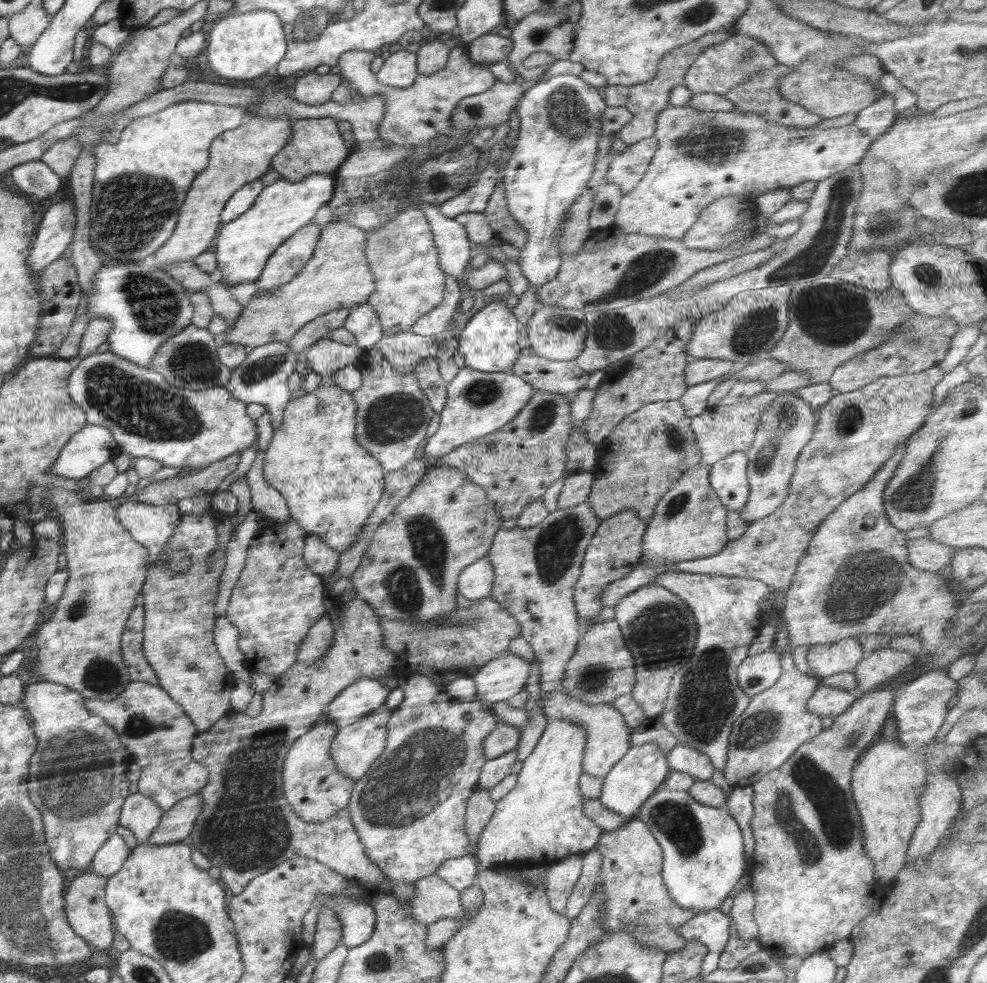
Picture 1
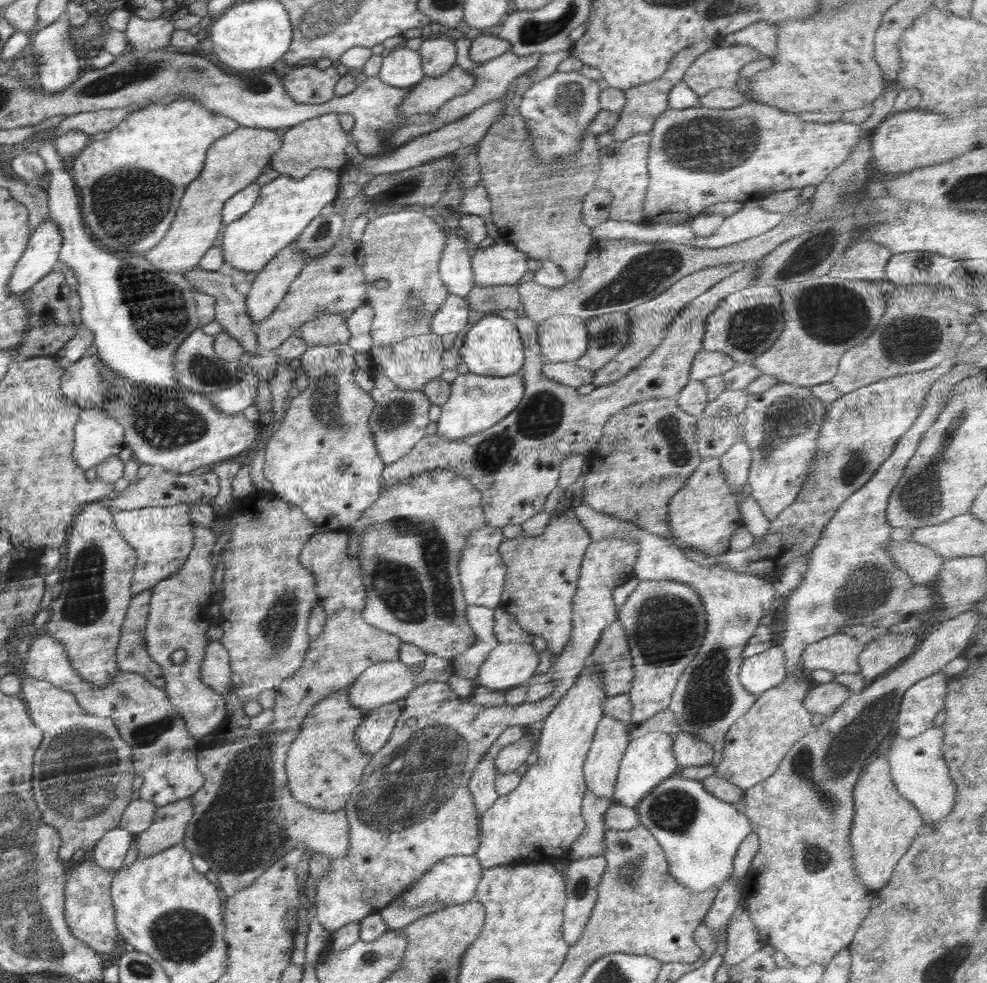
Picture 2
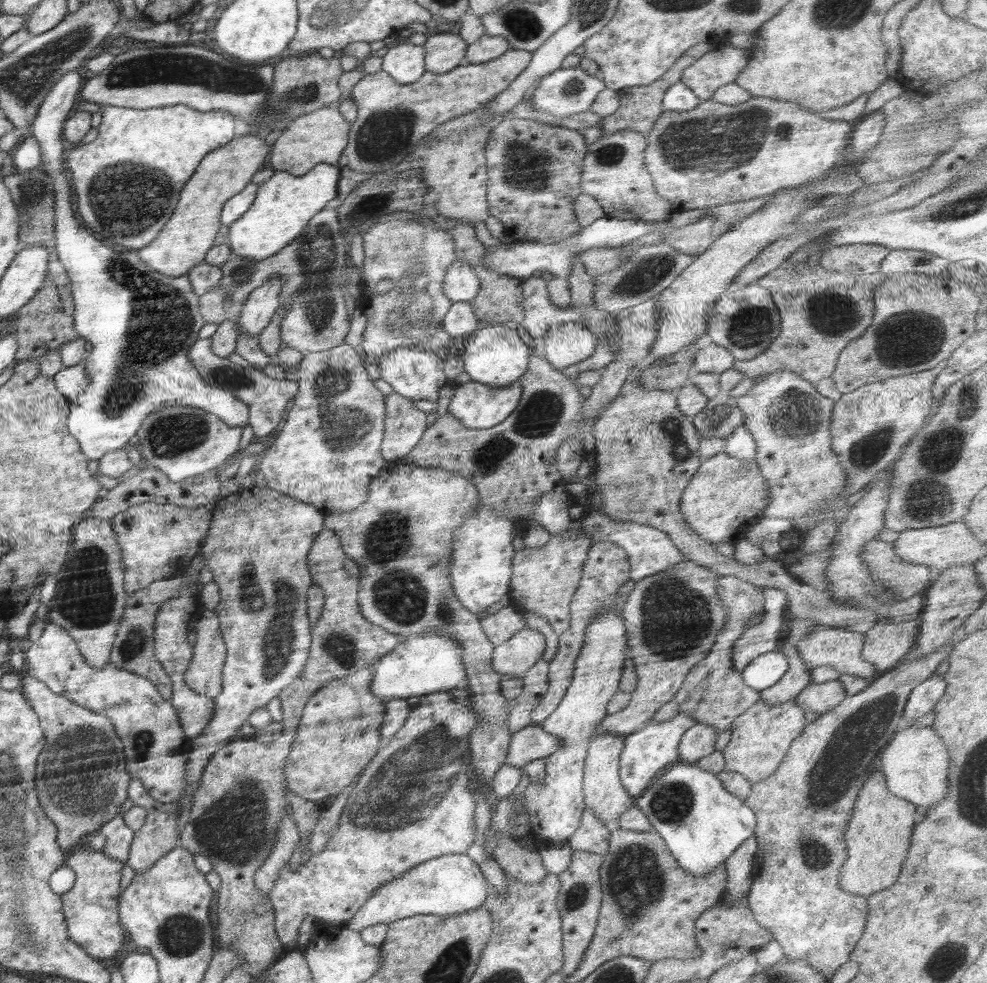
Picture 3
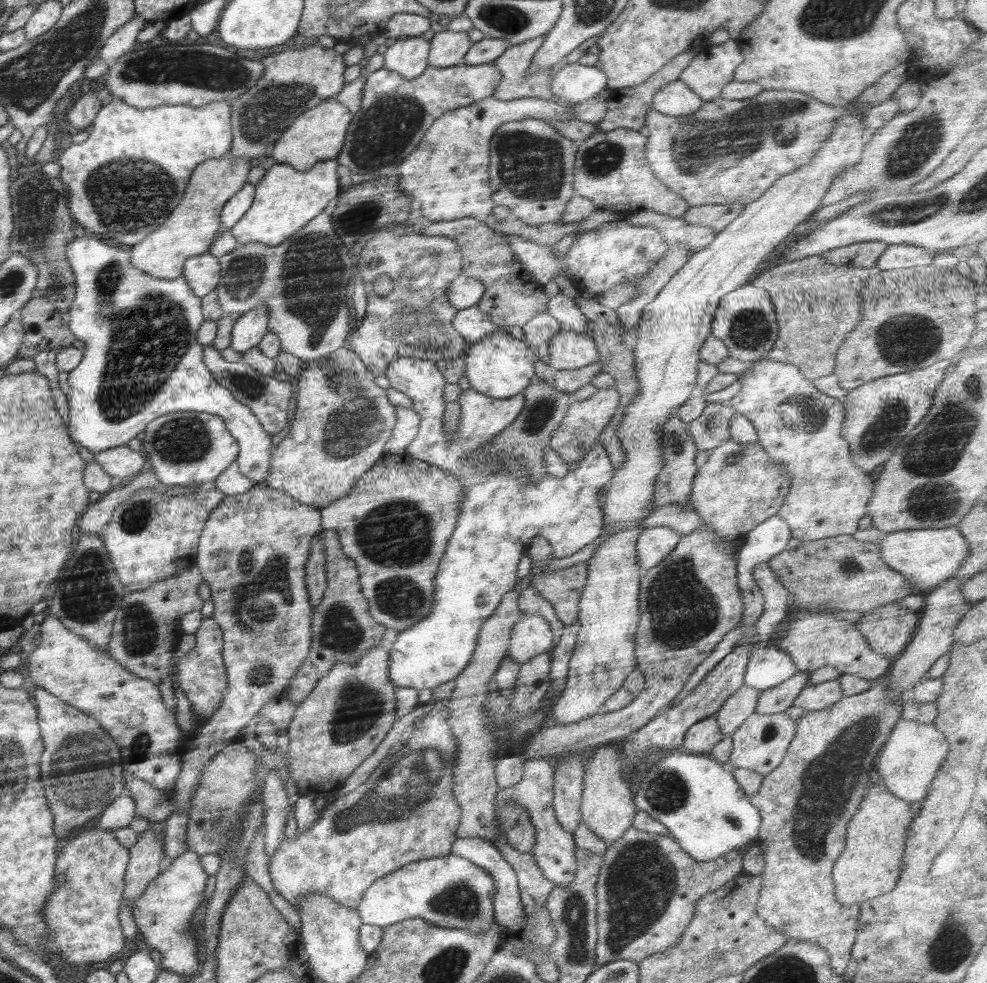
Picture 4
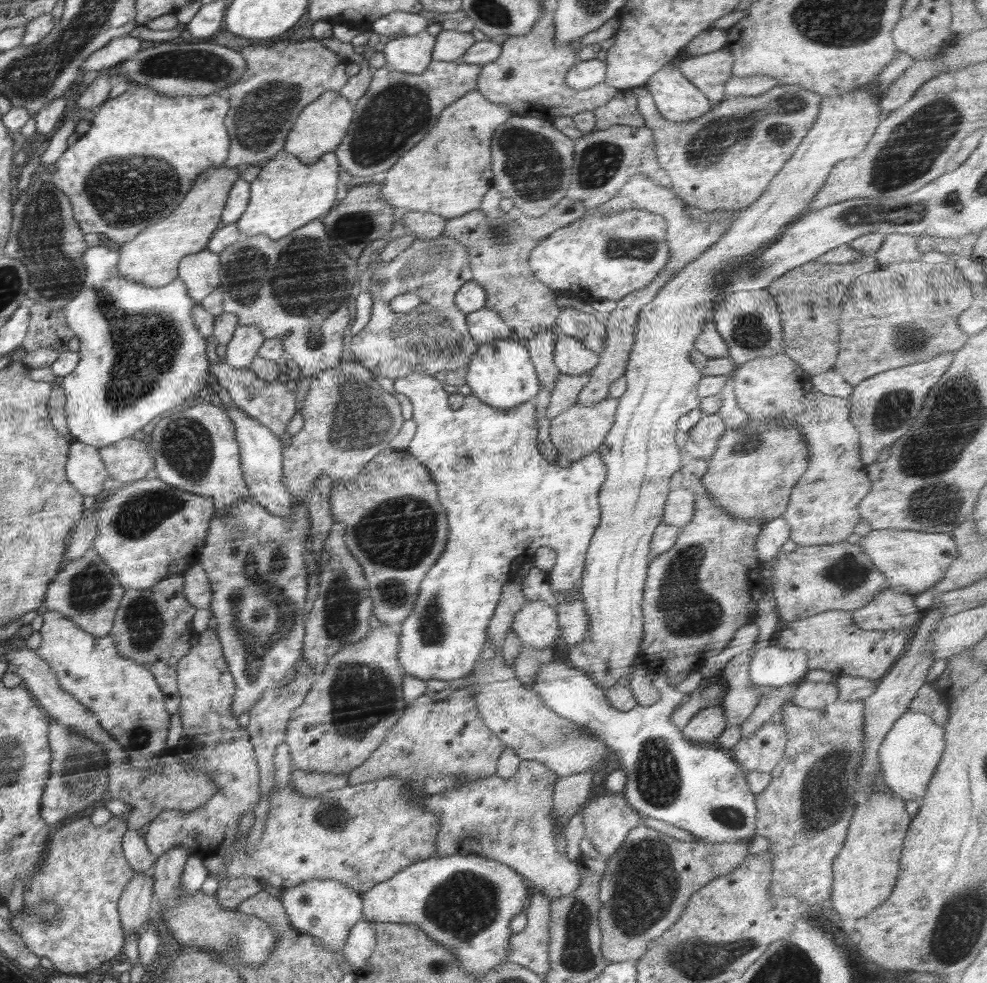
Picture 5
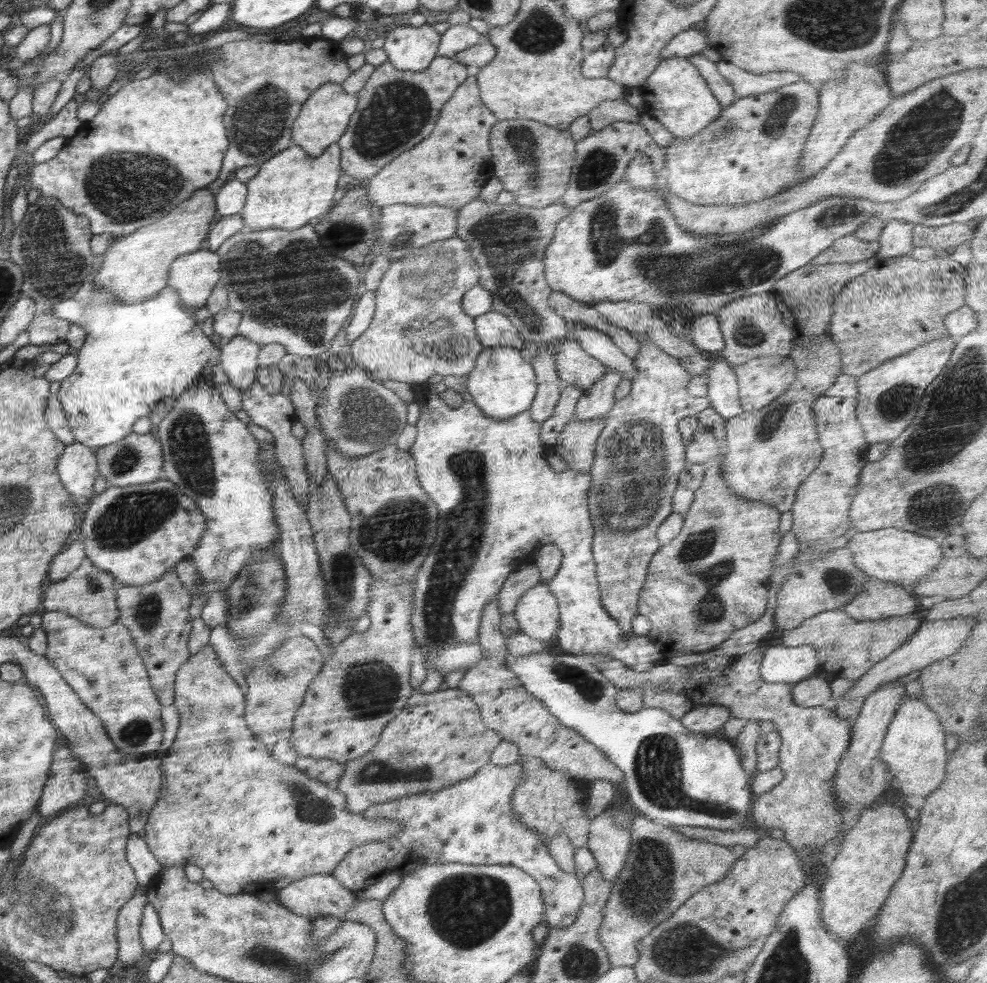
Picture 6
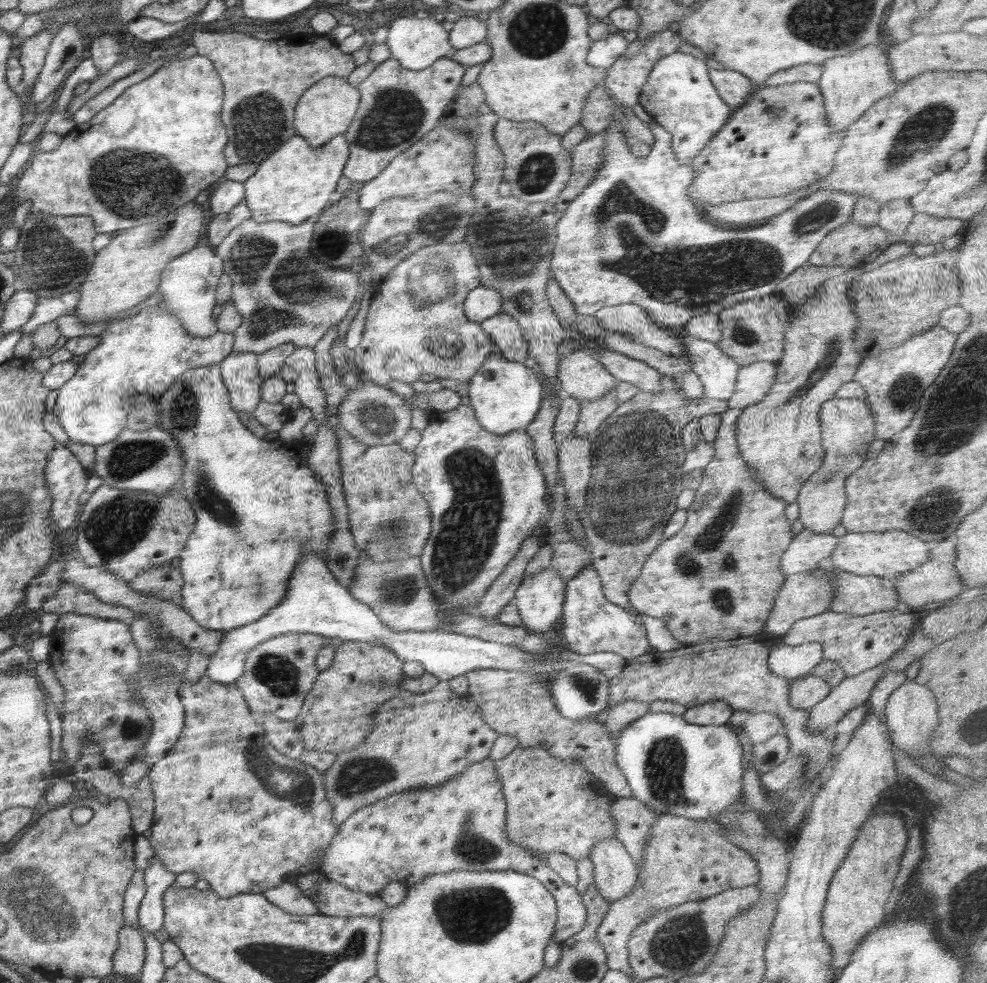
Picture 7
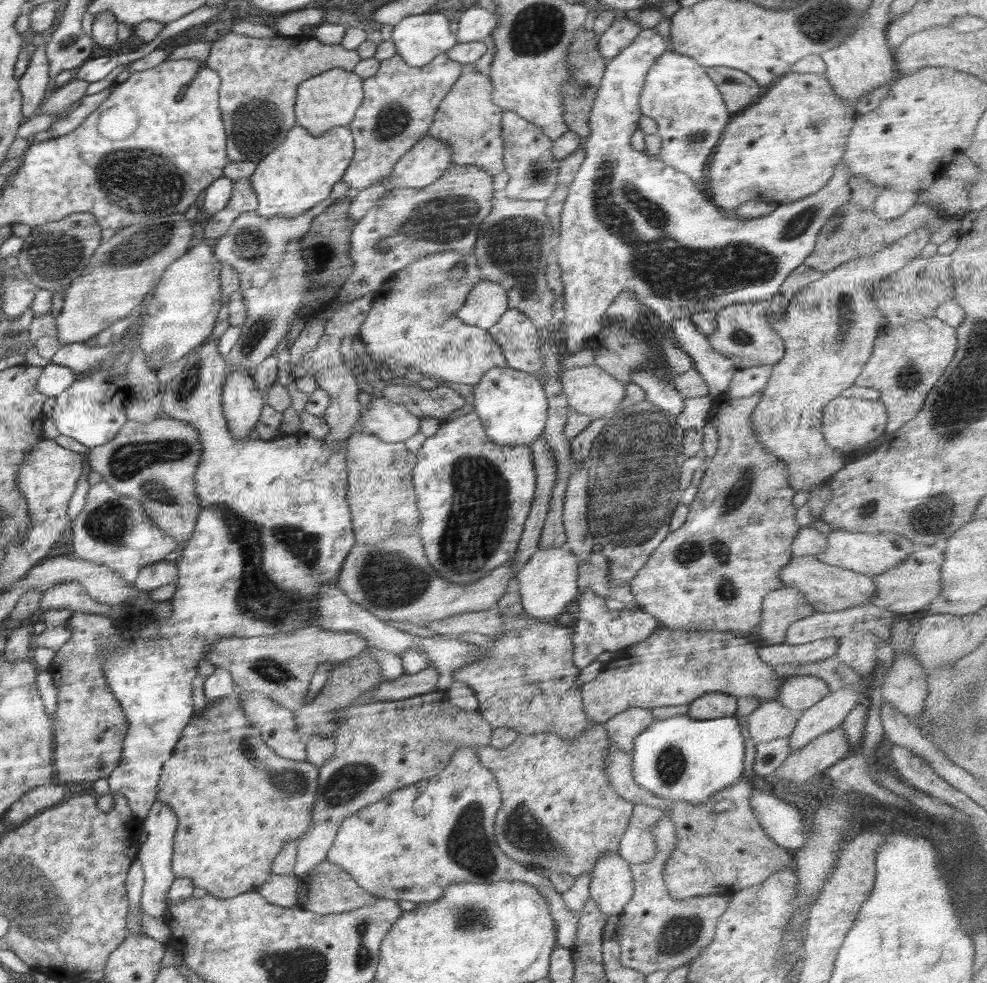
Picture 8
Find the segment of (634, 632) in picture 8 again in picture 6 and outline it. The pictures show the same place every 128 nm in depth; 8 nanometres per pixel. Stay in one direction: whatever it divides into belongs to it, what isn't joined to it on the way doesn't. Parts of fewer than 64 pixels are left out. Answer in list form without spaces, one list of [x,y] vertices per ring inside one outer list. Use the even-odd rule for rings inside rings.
[[[411,383],[415,402],[418,403],[420,414],[416,422],[417,437],[414,444],[409,448],[412,458],[415,460],[418,482],[430,496],[431,500],[436,502],[436,508],[440,510],[440,520],[438,520],[438,534],[436,534],[436,542],[430,550],[430,554],[426,556],[426,560],[418,570],[415,576],[414,583],[414,600],[413,609],[414,616],[412,617],[412,634],[414,637],[415,646],[425,646],[427,650],[443,650],[443,646],[452,646],[457,642],[477,642],[477,634],[479,632],[480,620],[482,611],[485,606],[494,599],[502,589],[506,578],[519,568],[526,566],[528,556],[536,554],[540,545],[555,544],[562,552],[563,560],[558,574],[555,578],[548,582],[550,593],[556,597],[559,606],[559,628],[554,636],[554,644],[571,655],[589,654],[589,653],[606,653],[616,660],[621,660],[626,666],[629,666],[636,672],[644,672],[656,666],[660,666],[665,662],[663,655],[655,644],[652,644],[644,635],[625,636],[624,629],[620,629],[620,625],[604,611],[601,603],[600,588],[598,587],[598,575],[596,575],[596,566],[592,556],[592,541],[594,536],[594,527],[591,521],[590,509],[588,508],[589,500],[588,493],[591,485],[590,471],[583,473],[568,468],[563,472],[555,472],[550,468],[546,456],[544,456],[543,442],[540,438],[540,425],[533,421],[529,410],[517,414],[506,420],[493,419],[487,417],[474,401],[466,401],[462,406],[451,409],[441,397],[440,393],[432,393],[428,383]]]

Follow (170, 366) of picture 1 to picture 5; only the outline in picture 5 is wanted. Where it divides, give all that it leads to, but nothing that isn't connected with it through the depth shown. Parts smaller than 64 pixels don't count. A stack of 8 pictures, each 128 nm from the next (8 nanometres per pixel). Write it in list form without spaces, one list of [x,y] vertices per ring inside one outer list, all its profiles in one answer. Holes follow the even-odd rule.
[[[224,361],[217,364],[209,363],[209,369],[216,376],[218,384],[228,390],[234,404],[237,404],[240,409],[244,409],[252,418],[267,426],[281,440],[283,448],[288,446],[293,436],[286,433],[286,426],[288,426],[292,416],[298,412],[295,395],[289,384],[284,384],[278,379],[273,381],[262,380],[248,367],[236,368]]]

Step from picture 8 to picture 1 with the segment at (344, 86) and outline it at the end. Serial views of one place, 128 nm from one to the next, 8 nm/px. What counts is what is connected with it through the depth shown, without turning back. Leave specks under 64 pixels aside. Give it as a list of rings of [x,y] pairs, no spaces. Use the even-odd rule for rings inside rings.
[[[325,117],[293,121],[288,143],[272,159],[270,170],[278,172],[282,178],[293,183],[302,181],[314,173],[335,174],[337,168],[352,153],[344,143],[337,127],[337,120]]]

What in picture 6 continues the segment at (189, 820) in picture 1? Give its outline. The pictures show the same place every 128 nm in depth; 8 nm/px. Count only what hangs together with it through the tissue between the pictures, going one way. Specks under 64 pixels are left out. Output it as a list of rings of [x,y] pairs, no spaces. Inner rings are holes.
[[[138,891],[120,910],[117,922],[118,942],[121,942],[121,952],[118,958],[126,964],[132,964],[144,955],[144,943],[141,942],[141,920],[143,910],[147,905],[147,893]]]

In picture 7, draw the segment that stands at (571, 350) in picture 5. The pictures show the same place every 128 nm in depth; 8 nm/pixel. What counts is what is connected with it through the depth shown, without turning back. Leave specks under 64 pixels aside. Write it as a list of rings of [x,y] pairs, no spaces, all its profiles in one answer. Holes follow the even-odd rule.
[[[584,347],[578,352],[572,352],[568,356],[559,360],[557,368],[558,385],[561,398],[577,398],[580,403],[591,401],[604,396],[608,391],[612,391],[618,384],[615,376],[612,376],[592,354]]]

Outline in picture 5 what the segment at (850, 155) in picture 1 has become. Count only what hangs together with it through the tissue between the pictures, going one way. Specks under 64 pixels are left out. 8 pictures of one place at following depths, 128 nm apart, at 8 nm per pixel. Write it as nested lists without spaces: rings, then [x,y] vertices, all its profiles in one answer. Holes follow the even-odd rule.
[[[779,85],[759,96],[726,99],[713,106],[704,116],[681,123],[662,118],[653,104],[650,92],[644,86],[635,87],[632,92],[638,100],[638,113],[644,119],[645,126],[652,130],[656,141],[656,160],[660,168],[668,173],[672,191],[686,204],[708,211],[740,212],[754,204],[808,135],[823,100],[818,94],[798,85]]]

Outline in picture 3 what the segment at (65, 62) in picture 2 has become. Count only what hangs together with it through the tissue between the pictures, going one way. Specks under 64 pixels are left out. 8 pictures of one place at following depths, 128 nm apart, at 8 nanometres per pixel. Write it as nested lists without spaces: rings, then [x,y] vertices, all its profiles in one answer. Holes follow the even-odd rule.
[[[78,72],[68,73],[53,92],[48,94],[37,120],[32,124],[31,136],[40,144],[40,167],[51,180],[56,207],[55,249],[58,260],[64,265],[71,280],[71,296],[74,299],[74,325],[78,336],[92,342],[92,350],[83,359],[89,375],[89,385],[71,402],[69,414],[70,434],[80,443],[86,458],[100,460],[106,453],[113,453],[126,446],[126,442],[137,434],[145,418],[166,405],[193,406],[211,412],[227,425],[242,427],[249,420],[249,406],[232,392],[204,384],[188,357],[188,350],[199,339],[199,330],[205,325],[200,314],[199,296],[193,291],[187,275],[170,276],[151,269],[135,250],[118,254],[104,244],[94,244],[94,236],[88,234],[74,218],[71,184],[68,184],[62,166],[62,124],[68,120],[68,112],[76,102],[82,78]]]

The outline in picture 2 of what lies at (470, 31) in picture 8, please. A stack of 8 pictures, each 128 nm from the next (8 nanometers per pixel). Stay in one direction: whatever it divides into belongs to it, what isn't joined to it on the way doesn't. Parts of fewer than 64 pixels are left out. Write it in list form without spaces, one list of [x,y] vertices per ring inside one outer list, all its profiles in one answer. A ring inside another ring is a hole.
[[[424,38],[424,42],[417,51],[420,53],[422,59],[424,76],[442,76],[456,62],[454,40],[446,40],[446,38]]]

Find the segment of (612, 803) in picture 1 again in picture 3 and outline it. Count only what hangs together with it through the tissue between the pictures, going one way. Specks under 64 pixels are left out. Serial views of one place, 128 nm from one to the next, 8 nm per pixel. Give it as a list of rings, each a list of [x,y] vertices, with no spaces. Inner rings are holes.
[[[683,711],[668,722],[648,722],[642,729],[625,737],[625,745],[619,758],[619,777],[622,786],[631,798],[637,799],[652,783],[652,778],[662,772],[666,766],[678,762],[678,747],[680,739],[686,730],[696,724],[697,720],[684,714]]]

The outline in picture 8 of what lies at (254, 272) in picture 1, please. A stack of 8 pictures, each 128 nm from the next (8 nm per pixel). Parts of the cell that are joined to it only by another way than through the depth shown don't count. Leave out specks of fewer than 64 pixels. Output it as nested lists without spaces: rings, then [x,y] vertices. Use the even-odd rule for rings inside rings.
[[[296,123],[288,130],[282,144],[257,162],[255,171],[249,177],[258,202],[256,213],[264,219],[290,219],[306,213],[329,196],[336,182],[343,178],[354,154],[353,137],[348,125],[335,126],[328,133],[314,137]]]

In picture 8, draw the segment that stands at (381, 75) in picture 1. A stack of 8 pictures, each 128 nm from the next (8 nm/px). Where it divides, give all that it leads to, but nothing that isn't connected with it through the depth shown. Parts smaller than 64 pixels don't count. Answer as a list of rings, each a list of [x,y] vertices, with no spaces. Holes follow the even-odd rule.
[[[443,11],[409,15],[393,26],[391,41],[408,66],[426,66],[436,56],[456,46],[450,24],[448,13]]]

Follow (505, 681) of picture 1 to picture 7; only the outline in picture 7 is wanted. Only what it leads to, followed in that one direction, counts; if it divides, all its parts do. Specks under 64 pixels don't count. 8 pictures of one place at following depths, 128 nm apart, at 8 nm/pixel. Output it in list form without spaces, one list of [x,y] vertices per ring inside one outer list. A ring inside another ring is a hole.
[[[550,566],[523,579],[516,590],[514,603],[526,630],[542,634],[559,628],[566,586],[568,582]]]

